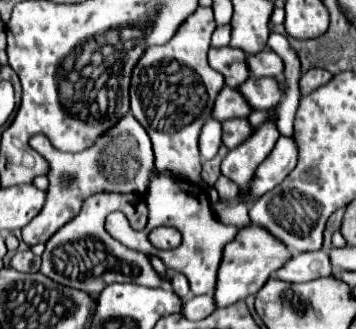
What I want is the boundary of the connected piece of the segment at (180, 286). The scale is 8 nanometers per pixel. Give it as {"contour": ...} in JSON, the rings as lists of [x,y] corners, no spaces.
{"contour":[[[175,272],[175,274],[171,276],[171,284],[173,284],[173,290],[175,290],[183,300],[191,298],[191,288],[189,288],[189,282],[187,282],[187,278],[185,278],[183,274]]]}

